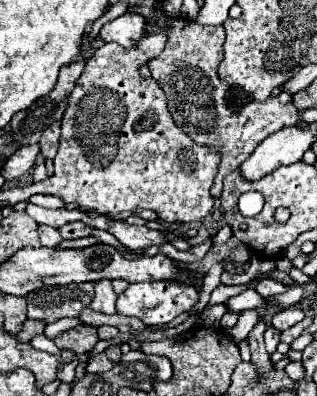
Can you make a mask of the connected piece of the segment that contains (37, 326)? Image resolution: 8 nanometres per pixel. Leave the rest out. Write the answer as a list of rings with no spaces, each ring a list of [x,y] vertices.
[[[27,318],[23,330],[17,334],[17,340],[19,340],[19,342],[31,342],[33,336],[43,334],[43,328],[45,328],[45,322],[39,322],[39,320],[31,320],[31,318]]]

